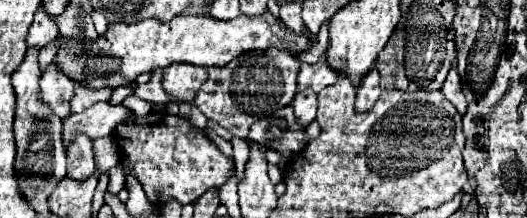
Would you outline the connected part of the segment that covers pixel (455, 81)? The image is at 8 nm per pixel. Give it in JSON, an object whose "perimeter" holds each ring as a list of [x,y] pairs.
{"perimeter":[[[455,67],[449,71],[443,87],[441,87],[443,95],[457,107],[457,111],[463,115],[465,109],[467,109],[467,101],[465,101],[465,95],[463,95],[463,89],[461,89],[461,77],[457,75]]]}

